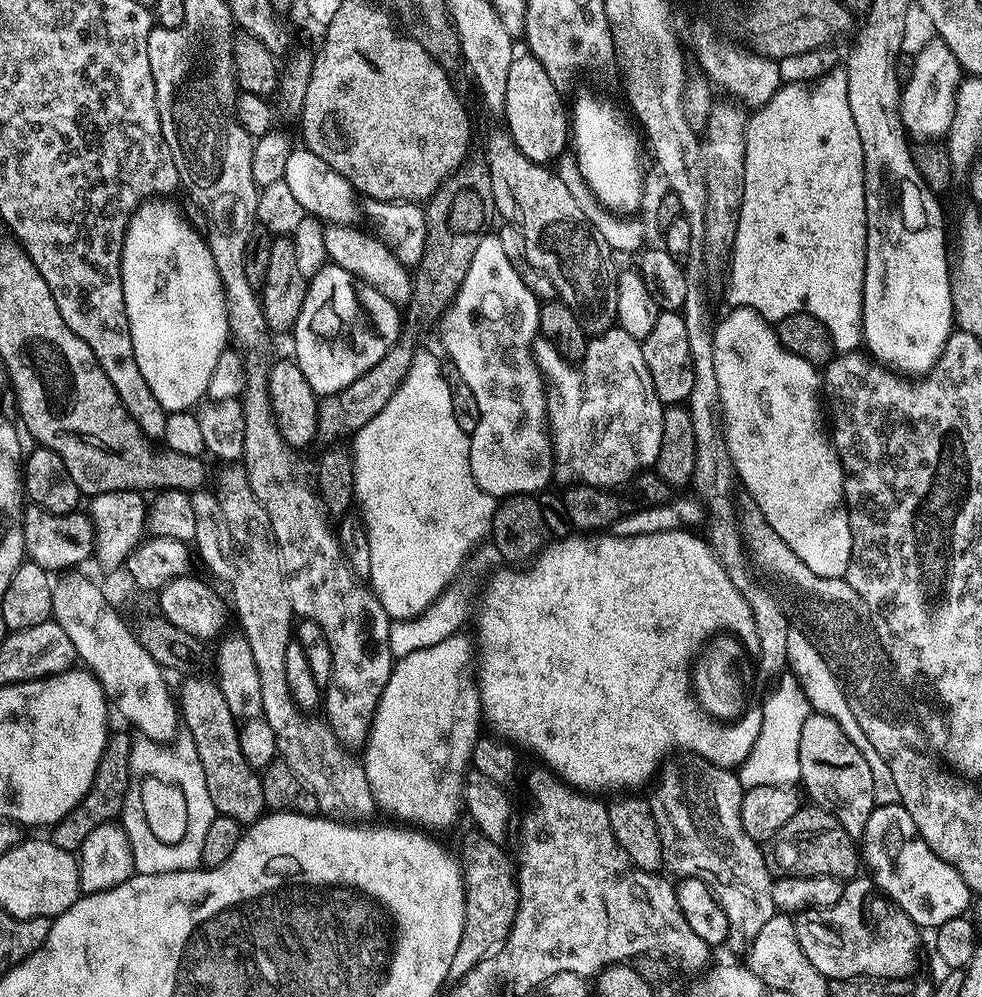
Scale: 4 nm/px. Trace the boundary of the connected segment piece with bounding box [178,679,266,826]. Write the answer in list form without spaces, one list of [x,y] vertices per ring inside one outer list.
[[[215,679],[186,681],[180,692],[178,688],[178,704],[183,725],[185,722],[196,744],[198,762],[202,762],[206,774],[206,790],[210,790],[210,802],[214,802],[217,813],[234,818],[242,826],[256,823],[266,812],[260,772],[251,768],[244,757],[238,721],[226,706],[219,683]]]

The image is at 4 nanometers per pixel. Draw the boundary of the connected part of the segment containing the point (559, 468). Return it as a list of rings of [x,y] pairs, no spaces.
[[[614,326],[603,335],[589,339],[584,359],[573,366],[547,340],[537,335],[532,344],[532,357],[540,367],[546,381],[548,417],[547,427],[552,438],[552,467],[555,483],[560,486],[589,484],[592,488],[616,490],[619,484],[632,480],[645,470],[651,469],[662,446],[662,418],[665,405],[660,403],[646,370],[646,358],[642,358],[641,341],[635,340],[626,330]]]

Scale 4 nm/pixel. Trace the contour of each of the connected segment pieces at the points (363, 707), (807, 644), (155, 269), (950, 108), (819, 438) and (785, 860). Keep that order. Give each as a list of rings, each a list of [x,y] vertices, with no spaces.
[[[256,420],[256,428],[252,428],[252,432],[247,433],[248,449],[244,451],[242,463],[250,478],[250,490],[254,490],[254,498],[262,502],[270,518],[270,526],[274,530],[274,538],[280,551],[280,562],[284,566],[286,594],[292,603],[292,611],[297,617],[313,620],[318,622],[318,626],[322,626],[326,634],[326,642],[330,642],[330,654],[334,654],[332,684],[340,691],[340,696],[332,696],[329,700],[327,697],[322,708],[322,712],[325,712],[323,715],[341,748],[345,750],[363,749],[368,742],[372,719],[378,702],[382,698],[382,690],[386,690],[386,682],[392,673],[394,655],[392,656],[392,644],[388,639],[392,636],[391,626],[393,625],[375,592],[357,579],[344,559],[333,529],[328,529],[330,520],[323,504],[320,503],[319,495],[313,489],[311,492],[296,477],[296,468],[292,465],[294,452],[284,441],[282,434],[272,432],[272,428],[264,428],[264,420]]]
[[[795,626],[789,627],[786,634],[786,654],[791,675],[795,676],[801,690],[806,694],[811,711],[821,712],[834,718],[834,722],[838,722],[838,726],[842,726],[842,730],[846,730],[846,738],[850,738],[850,742],[854,742],[854,746],[858,746],[858,750],[862,750],[862,754],[870,766],[870,774],[875,774],[876,768],[880,768],[880,764],[887,765],[886,758],[882,758],[882,754],[878,754],[878,750],[874,750],[874,745],[866,738],[861,724],[857,723],[857,719],[854,718],[853,711],[850,710],[849,703],[846,702],[844,686],[830,670],[828,660],[822,658],[822,654],[818,654],[818,650],[812,644],[812,639]]]
[[[153,198],[147,201],[139,205],[132,213],[128,229],[124,235],[124,249],[120,259],[122,290],[124,291],[124,301],[126,302],[126,314],[130,322],[130,338],[134,342],[134,358],[138,362],[138,370],[142,370],[142,378],[146,378],[146,386],[150,386],[150,394],[154,394],[154,398],[158,398],[158,402],[164,407],[165,412],[186,412],[195,409],[205,399],[208,383],[214,374],[214,366],[218,366],[218,358],[225,355],[227,348],[224,347],[227,346],[228,340],[230,340],[226,298],[224,297],[223,284],[219,278],[218,267],[215,266],[214,254],[208,249],[207,239],[201,233],[200,236],[196,233],[199,231],[185,213],[183,216],[170,201],[160,199]]]
[[[932,38],[932,41],[930,41],[921,52],[917,51],[915,58],[913,77],[910,78],[908,83],[905,83],[902,88],[902,115],[905,129],[907,129],[913,137],[947,137],[948,128],[952,124],[954,110],[956,109],[956,92],[962,81],[962,69],[958,58],[948,49],[947,45],[936,38]]]
[[[739,306],[731,309],[732,313],[721,322],[715,325],[712,334],[712,349],[714,350],[714,374],[718,374],[718,394],[720,395],[720,410],[724,417],[724,437],[728,443],[728,453],[732,459],[732,466],[735,475],[744,483],[743,491],[754,498],[754,502],[758,506],[758,510],[762,510],[762,514],[766,518],[766,522],[770,526],[774,526],[774,534],[778,534],[778,538],[782,538],[782,542],[786,542],[786,546],[790,546],[790,550],[794,550],[794,554],[798,554],[798,558],[802,558],[802,562],[806,562],[806,566],[810,566],[810,570],[814,570],[814,574],[822,574],[822,578],[844,578],[847,577],[848,567],[850,566],[850,554],[852,553],[852,535],[850,534],[850,522],[848,521],[848,505],[844,503],[844,467],[840,465],[840,456],[836,452],[835,446],[832,445],[829,429],[826,427],[826,416],[822,411],[822,376],[818,371],[817,365],[806,362],[806,358],[802,358],[798,354],[794,354],[786,348],[778,338],[775,327],[762,314],[756,312],[755,308],[742,308]]]
[[[801,806],[798,814],[794,814],[794,818],[790,818],[782,830],[778,830],[775,840],[771,841],[770,852],[771,848],[777,862],[784,867],[783,871],[797,876],[832,876],[838,881],[847,882],[862,868],[862,852],[857,841],[844,829],[842,822],[838,822],[836,815],[819,806]]]

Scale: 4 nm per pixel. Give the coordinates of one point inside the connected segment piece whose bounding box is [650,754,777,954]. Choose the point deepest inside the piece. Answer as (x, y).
(696, 804)

